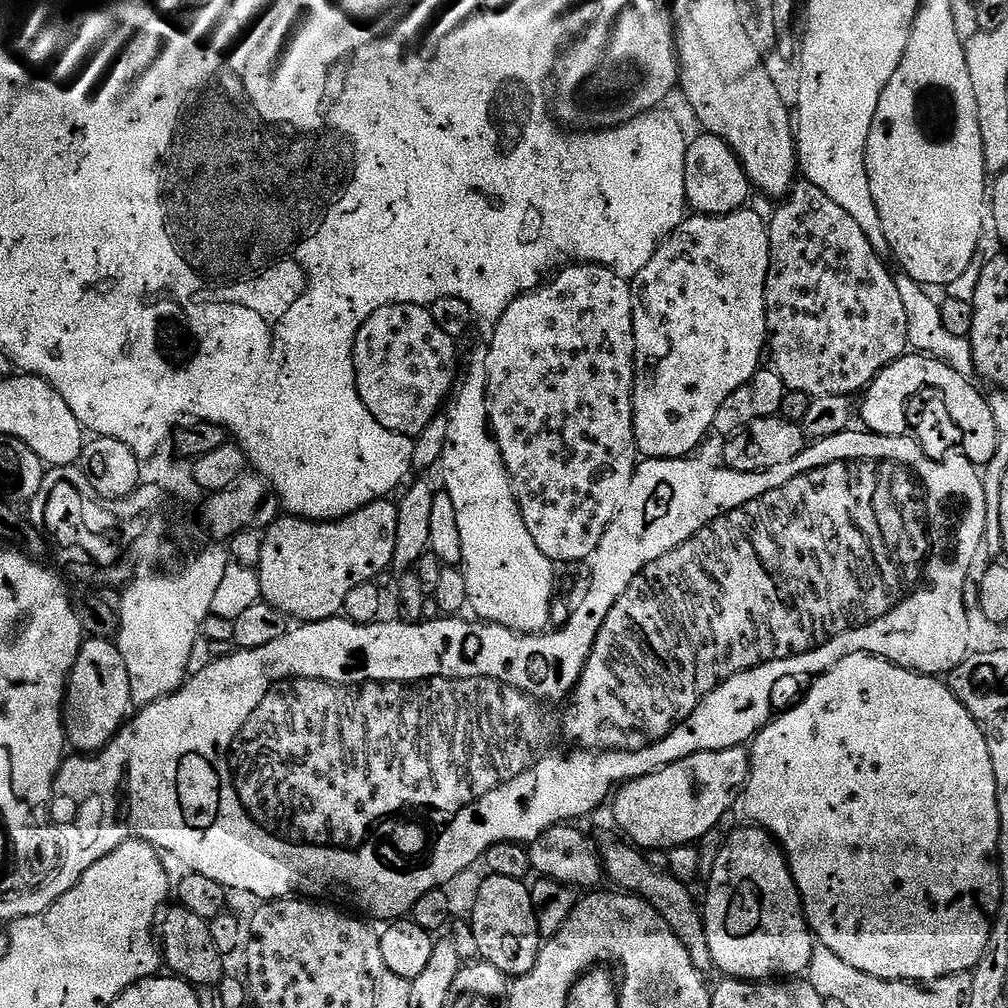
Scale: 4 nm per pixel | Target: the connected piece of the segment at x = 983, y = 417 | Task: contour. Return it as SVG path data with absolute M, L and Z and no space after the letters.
M905 354L872 380L863 393L862 408L860 410L859 407L858 412L861 412L865 423L863 425L869 431L878 436L896 437L901 435L906 424L906 398L922 388L942 390L946 392L948 410L966 432L966 449L962 454L977 468L984 468L996 453L998 432L987 397L983 397L972 385L974 384L969 379L958 376L952 368L935 358L921 354Z

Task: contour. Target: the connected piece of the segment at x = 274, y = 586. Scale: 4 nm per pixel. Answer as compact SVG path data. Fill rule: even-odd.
M388 498L375 500L374 503L359 508L345 520L331 522L313 522L285 515L263 529L262 539L262 558L258 573L263 603L274 606L285 617L293 621L296 619L296 622L313 624L319 620L331 620L343 613L350 590L373 583L377 579L375 576L392 568L394 542L398 539L398 507Z

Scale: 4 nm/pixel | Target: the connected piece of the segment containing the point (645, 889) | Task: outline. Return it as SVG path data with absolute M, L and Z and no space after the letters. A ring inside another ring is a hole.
M612 842L601 847L605 877L610 878L615 883L613 884L615 887L643 897L649 904L664 913L667 925L674 934L678 935L679 941L688 950L695 968L703 974L709 973L708 970L712 970L714 965L706 939L703 913L697 899L695 902L685 883L678 881L667 871L655 869L639 849L629 843L623 843Z

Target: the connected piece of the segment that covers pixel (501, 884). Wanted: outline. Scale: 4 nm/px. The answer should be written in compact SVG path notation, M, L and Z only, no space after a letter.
M485 875L476 892L476 905L472 908L472 940L480 951L479 959L502 970L509 978L525 976L534 970L542 937L532 905L532 894L524 880Z

